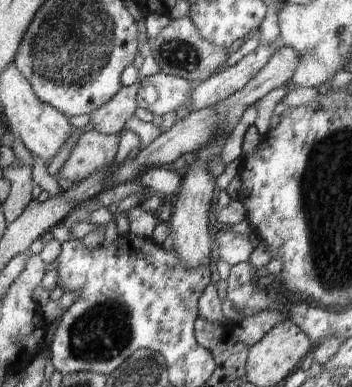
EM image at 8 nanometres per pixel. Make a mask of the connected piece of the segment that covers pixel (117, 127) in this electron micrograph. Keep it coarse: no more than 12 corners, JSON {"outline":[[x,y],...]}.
{"outline":[[139,80],[89,114],[94,131],[120,135],[136,111]]}

